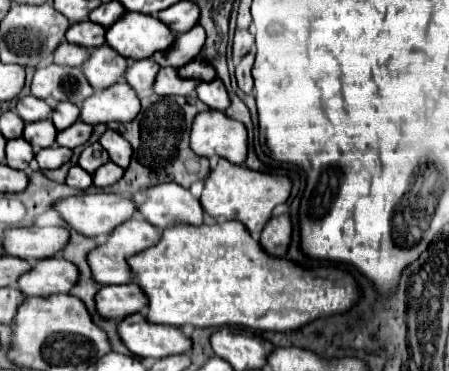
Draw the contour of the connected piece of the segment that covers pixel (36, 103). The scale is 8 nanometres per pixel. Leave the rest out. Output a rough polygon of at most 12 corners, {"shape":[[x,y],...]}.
{"shape":[[35,96],[17,102],[25,122],[49,118],[51,106]]}

